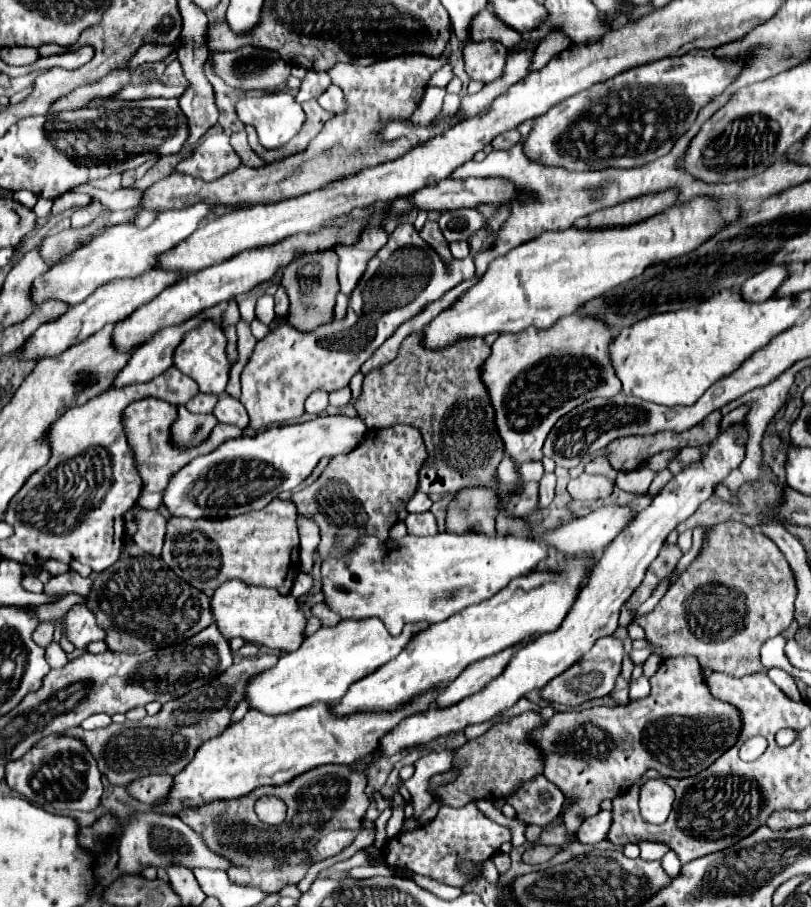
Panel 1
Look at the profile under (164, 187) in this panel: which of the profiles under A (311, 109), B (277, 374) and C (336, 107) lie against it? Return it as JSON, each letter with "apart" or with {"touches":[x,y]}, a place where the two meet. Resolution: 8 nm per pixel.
{"A":{"touches":[305,147]},"B":"apart","C":{"touches":[343,98]}}

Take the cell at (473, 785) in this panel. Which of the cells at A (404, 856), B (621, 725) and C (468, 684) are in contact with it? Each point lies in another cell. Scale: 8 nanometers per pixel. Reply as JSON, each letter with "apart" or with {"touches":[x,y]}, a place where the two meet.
{"A":{"touches":[460,806]},"B":{"touches":[535,745]},"C":"apart"}

